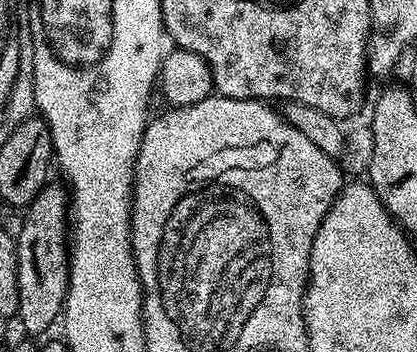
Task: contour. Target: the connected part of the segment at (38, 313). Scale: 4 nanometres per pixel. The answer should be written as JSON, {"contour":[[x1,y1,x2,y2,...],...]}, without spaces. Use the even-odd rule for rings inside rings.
{"contour":[[66,185,44,186,42,192,26,207,23,227,17,230,17,322,23,325,24,335,43,334,60,321,67,300,69,280,69,190]]}

